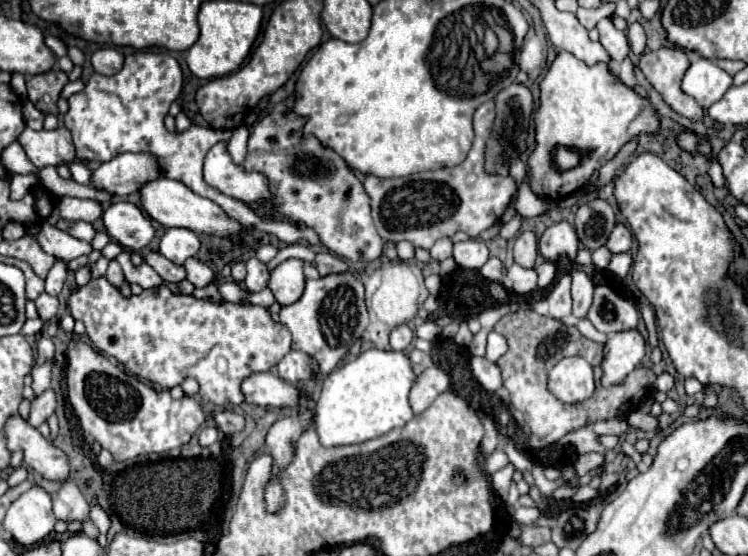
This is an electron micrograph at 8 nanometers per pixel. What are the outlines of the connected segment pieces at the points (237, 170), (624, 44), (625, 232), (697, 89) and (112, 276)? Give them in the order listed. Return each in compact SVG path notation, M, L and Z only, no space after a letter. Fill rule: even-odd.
M216 143L206 159L206 183L228 197L234 197L244 203L256 203L260 199L270 197L268 179L262 173L244 171L242 165L234 165L226 143Z
M610 17L602 19L596 29L600 31L600 43L610 53L612 61L622 61L628 51L630 51L630 45L628 45L628 39L625 32L615 28Z
M618 223L618 225L614 227L614 231L610 233L610 239L608 239L606 247L608 247L612 253L624 253L624 251L630 249L630 245L632 245L632 233L630 233L630 229L628 229L626 225Z
M698 57L682 79L682 91L694 97L704 109L722 99L730 87L732 77L706 57Z
M110 261L108 271L106 271L106 279L108 279L112 285L116 285L116 287L122 285L122 281L124 281L124 273L122 273L118 261Z

